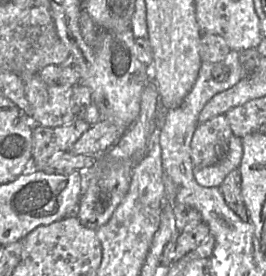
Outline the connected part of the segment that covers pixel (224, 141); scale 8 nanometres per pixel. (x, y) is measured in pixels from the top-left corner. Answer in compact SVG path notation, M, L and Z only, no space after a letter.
M225 114L198 124L191 140L194 167L209 167L222 161L228 153L233 135Z

